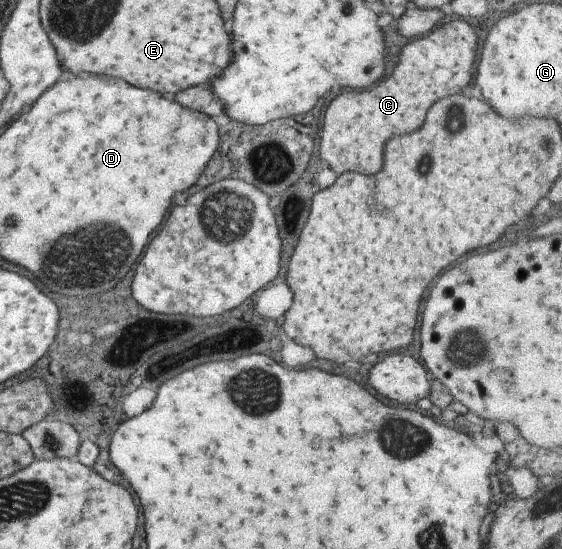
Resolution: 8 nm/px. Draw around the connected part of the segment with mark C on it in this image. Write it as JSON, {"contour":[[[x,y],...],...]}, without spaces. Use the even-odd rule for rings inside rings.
{"contour":[[[449,20],[426,35],[407,40],[387,78],[369,90],[341,92],[329,102],[321,120],[319,156],[335,174],[359,172],[375,174],[381,166],[383,144],[391,136],[419,128],[427,108],[449,94],[461,92],[471,80],[477,54],[477,37],[463,20]]]}

